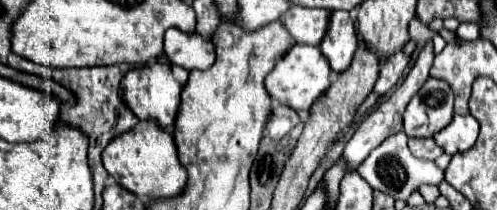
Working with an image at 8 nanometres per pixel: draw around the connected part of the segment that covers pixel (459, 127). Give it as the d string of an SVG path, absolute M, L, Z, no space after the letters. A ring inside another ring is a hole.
M455 114L453 122L445 130L437 132L433 138L449 156L453 156L469 150L475 144L477 134L479 134L479 122L473 116Z

